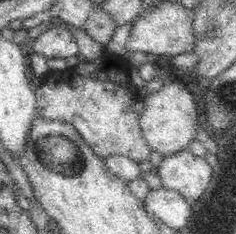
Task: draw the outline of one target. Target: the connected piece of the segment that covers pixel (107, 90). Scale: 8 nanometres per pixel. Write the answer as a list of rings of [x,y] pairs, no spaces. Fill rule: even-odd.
[[[103,51],[95,58],[79,61],[77,66],[67,70],[68,77],[46,81],[44,85],[40,84],[39,88],[34,89],[37,117],[50,121],[71,123],[72,127],[82,136],[82,139],[98,157],[105,159],[110,155],[122,155],[136,163],[148,160],[152,150],[139,128],[139,115],[134,108],[134,103],[138,97],[138,89],[132,84],[127,69],[128,65],[127,58],[120,59],[107,51]]]

